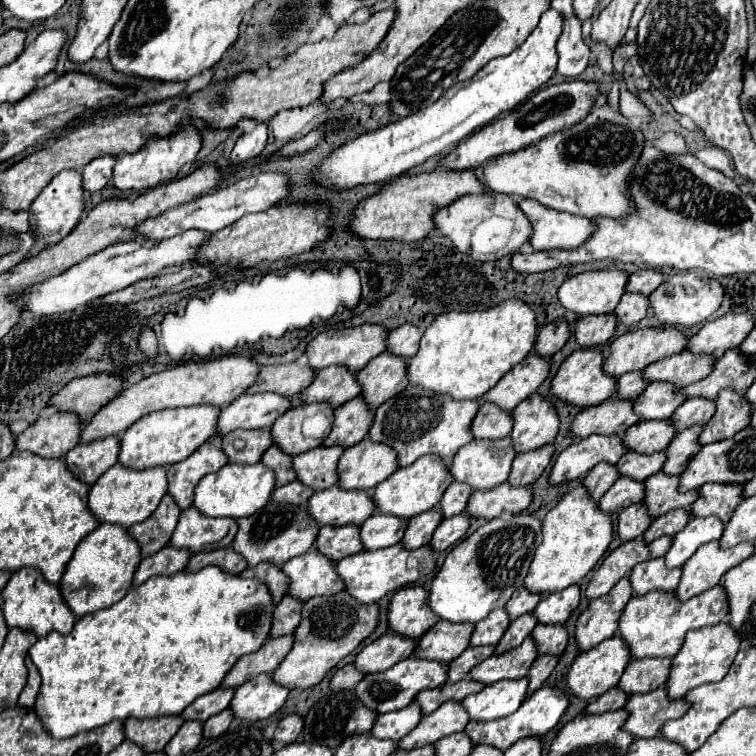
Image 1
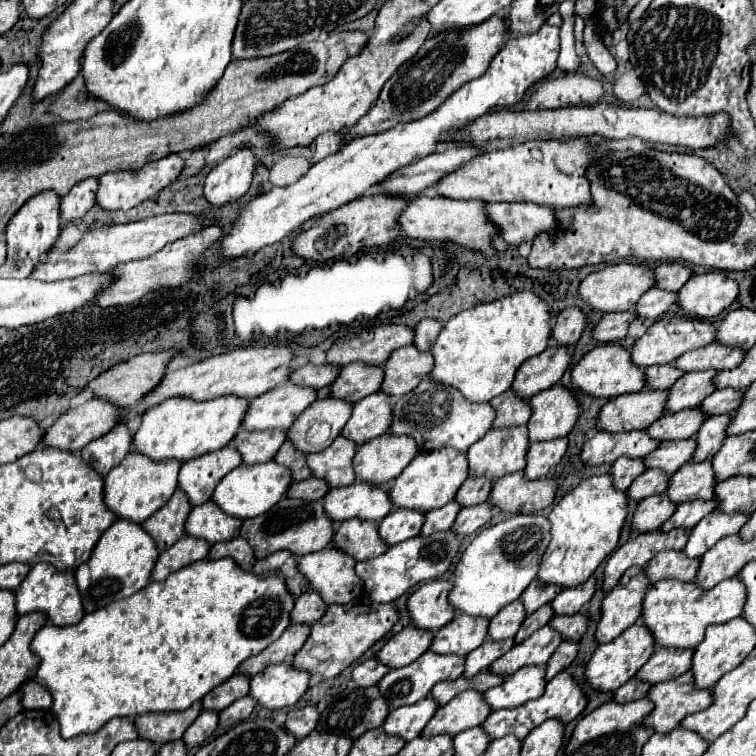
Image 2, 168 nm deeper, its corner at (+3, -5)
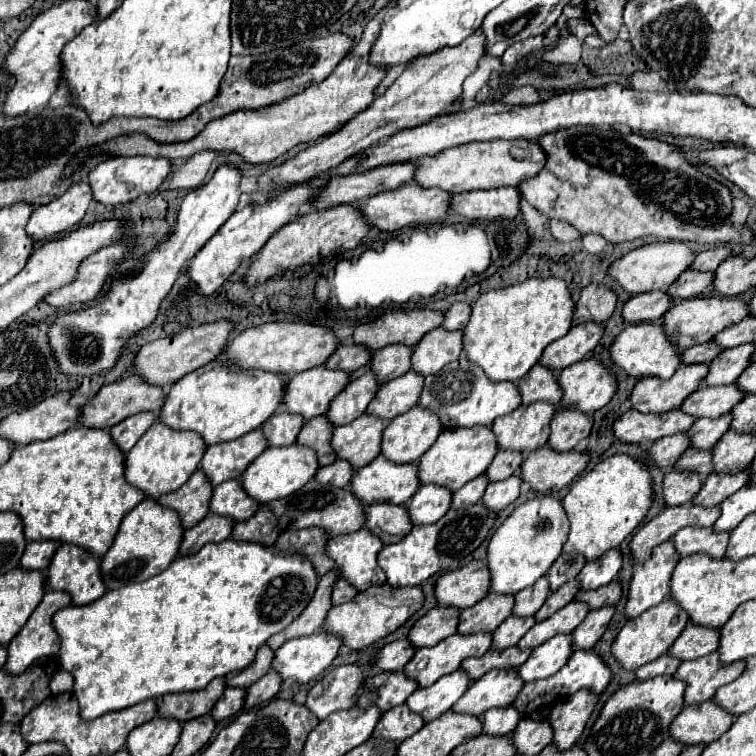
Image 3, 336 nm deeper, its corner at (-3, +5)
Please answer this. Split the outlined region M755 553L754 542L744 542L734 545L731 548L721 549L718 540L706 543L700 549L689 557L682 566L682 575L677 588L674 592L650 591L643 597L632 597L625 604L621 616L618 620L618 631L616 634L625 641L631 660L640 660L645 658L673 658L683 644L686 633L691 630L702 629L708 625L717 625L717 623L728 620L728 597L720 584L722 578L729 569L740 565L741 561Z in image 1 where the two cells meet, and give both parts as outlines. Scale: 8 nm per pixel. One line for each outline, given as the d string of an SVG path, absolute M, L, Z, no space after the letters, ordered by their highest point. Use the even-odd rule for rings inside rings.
M718 540L706 543L682 566L682 575L674 595L678 601L688 601L720 584L729 569L755 553L754 542L744 542L721 549Z
M721 584L684 602L678 601L674 592L650 591L643 597L632 597L625 604L619 616L616 634L625 641L631 660L673 658L688 631L726 622L728 611L728 597Z

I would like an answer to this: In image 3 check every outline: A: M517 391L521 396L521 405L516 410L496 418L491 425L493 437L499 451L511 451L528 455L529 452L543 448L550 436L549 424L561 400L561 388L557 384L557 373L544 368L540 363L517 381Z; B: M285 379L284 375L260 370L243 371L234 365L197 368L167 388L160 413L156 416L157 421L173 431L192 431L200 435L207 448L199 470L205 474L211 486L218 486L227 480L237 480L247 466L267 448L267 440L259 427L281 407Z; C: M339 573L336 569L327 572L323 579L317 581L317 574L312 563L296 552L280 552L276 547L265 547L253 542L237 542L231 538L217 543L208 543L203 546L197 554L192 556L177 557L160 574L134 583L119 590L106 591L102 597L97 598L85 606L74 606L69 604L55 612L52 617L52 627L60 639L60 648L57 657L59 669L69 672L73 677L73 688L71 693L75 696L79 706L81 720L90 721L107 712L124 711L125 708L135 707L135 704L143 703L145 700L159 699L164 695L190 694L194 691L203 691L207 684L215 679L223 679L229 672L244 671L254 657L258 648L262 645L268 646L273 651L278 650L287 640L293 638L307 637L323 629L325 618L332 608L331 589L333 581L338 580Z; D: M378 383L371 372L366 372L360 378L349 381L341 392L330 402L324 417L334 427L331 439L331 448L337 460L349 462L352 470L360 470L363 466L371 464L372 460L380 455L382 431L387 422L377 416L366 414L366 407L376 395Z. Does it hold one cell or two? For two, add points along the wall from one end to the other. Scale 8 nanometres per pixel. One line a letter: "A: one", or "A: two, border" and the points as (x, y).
A: two, border (521, 405), (542, 400), (548, 401), (555, 406)
B: two, border (258, 429), (251, 429), (234, 439), (210, 444), (207, 447)
C: two, border (318, 581), (309, 601), (299, 614), (282, 631), (273, 634), (265, 644)
D: two, border (365, 413), (347, 423), (334, 427)

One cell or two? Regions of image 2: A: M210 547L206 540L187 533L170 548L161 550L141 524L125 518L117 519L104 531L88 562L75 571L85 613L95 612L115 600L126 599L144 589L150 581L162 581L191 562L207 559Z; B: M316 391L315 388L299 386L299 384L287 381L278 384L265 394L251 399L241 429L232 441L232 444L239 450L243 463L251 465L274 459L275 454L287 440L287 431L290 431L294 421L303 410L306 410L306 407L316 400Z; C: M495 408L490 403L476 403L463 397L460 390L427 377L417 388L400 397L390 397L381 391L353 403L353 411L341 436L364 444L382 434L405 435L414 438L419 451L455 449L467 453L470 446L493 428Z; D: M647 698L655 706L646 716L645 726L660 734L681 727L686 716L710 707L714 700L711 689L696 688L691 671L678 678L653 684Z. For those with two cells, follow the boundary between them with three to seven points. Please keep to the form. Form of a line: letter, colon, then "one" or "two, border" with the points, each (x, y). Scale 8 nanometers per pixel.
A: two, border (162, 550), (151, 570), (151, 580)
B: two, border (241, 429), (261, 430), (280, 428), (286, 431)
C: two, border (393, 397), (392, 418), (387, 432)
D: one

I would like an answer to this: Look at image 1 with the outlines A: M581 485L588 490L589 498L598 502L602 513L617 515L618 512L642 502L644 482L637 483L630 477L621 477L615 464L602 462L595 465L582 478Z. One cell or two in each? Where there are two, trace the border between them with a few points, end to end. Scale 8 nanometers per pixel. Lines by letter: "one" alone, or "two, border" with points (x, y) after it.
A: two, border (620, 476), (608, 489), (598, 501)

